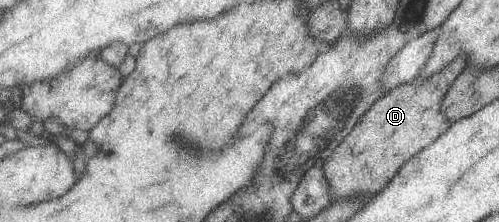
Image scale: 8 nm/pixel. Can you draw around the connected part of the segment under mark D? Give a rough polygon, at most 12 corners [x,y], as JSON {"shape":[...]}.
{"shape":[[467,64],[398,84],[323,166],[335,199],[375,195],[450,128]]}

